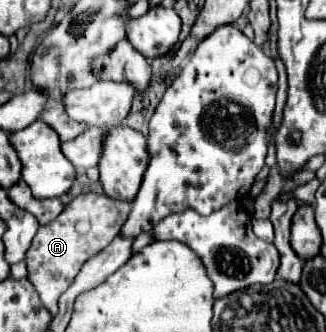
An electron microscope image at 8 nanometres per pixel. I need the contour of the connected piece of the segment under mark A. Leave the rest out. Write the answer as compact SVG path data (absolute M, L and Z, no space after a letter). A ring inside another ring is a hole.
M84 192L78 194L72 202L66 204L66 208L54 218L50 224L40 226L32 246L26 252L26 264L28 264L28 278L34 284L34 288L40 294L42 304L46 310L50 310L52 316L58 314L58 298L66 288L74 282L74 276L80 272L82 264L100 252L104 246L110 244L114 236L118 236L118 228L126 222L126 216L130 212L130 202L108 198L106 194L96 192Z

